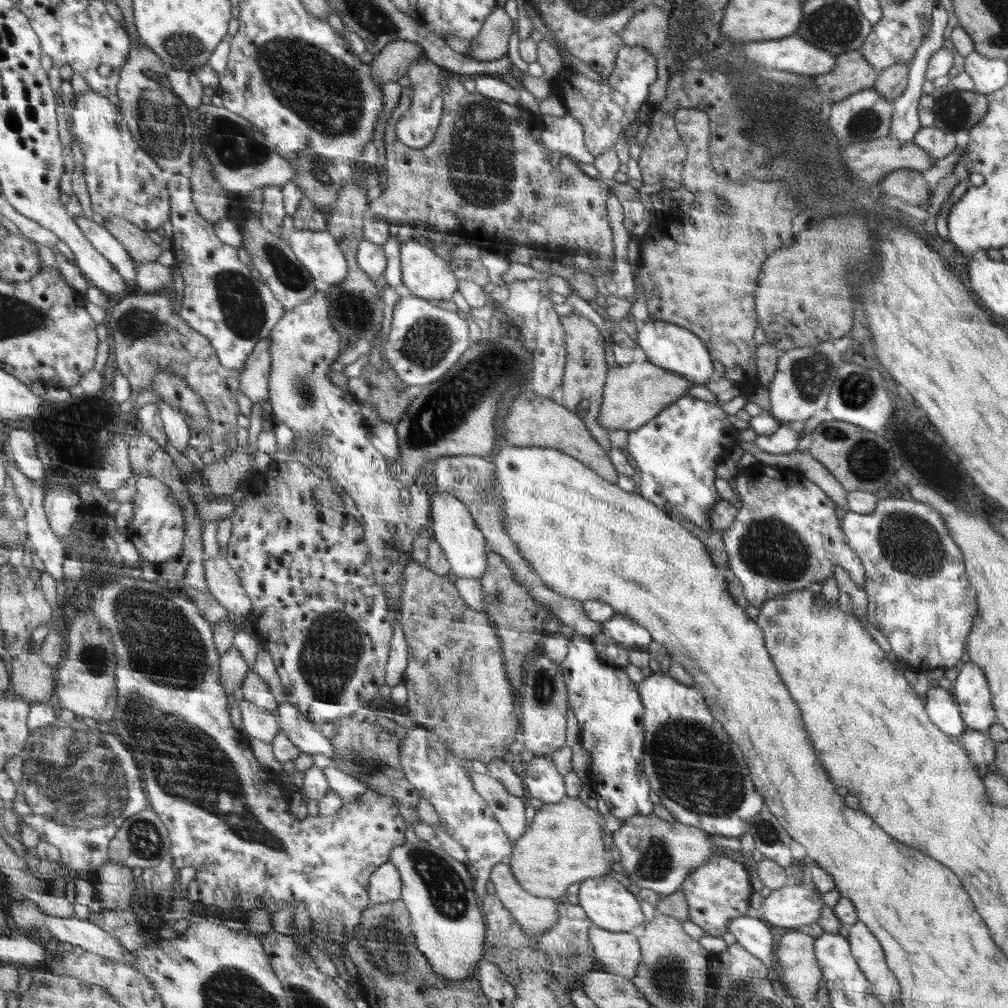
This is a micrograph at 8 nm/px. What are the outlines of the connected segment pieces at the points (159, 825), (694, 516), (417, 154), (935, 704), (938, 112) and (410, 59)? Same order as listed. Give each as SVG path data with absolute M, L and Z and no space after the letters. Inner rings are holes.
M149 808L127 820L119 830L111 845L111 860L132 868L150 868L159 865L164 859L171 857L173 848L169 828L162 820L161 814Z
M687 394L665 408L650 422L629 431L626 449L630 459L642 472L639 482L640 494L662 508L667 508L677 518L692 521L699 527L709 528L709 516L713 511L711 508L721 499L714 488L714 478L717 478L715 468L724 460L724 456L730 454L730 448L736 446L740 438L737 424L737 422L730 422L728 414L718 405Z
M452 74L440 79L440 84L443 90L443 119L439 130L436 131L434 142L428 147L409 148L397 137L395 127L402 114L404 115L402 100L398 102L392 117L387 120L383 134L387 180L383 191L370 200L367 220L384 220L388 224L409 226L416 221L428 222L438 230L446 230L448 233L452 230L472 232L482 228L490 236L510 238L512 242L518 244L533 246L537 242L542 242L549 246L550 250L556 246L564 246L568 250L582 250L582 252L592 250L590 257L597 267L600 267L603 273L614 275L614 272L609 272L608 268L615 266L614 236L612 224L608 221L607 208L609 184L602 179L586 176L574 164L572 170L565 168L566 194L558 194L560 180L552 178L554 174L554 168L550 166L552 153L546 151L544 143L540 142L540 132L542 126L545 126L540 116L530 114L527 110L520 110L518 106L507 104L502 100L483 96L477 91L470 94L464 88L462 79L456 82L456 76ZM560 202L574 204L574 208L570 208L570 218L568 218L568 208L566 208L566 218L558 218L564 216L564 208Z
M931 686L927 694L927 715L945 733L960 738L966 726L951 690Z
M948 84L935 88L933 96L933 126L950 134L960 129L972 128L988 112L986 97L975 91L958 90Z
M395 40L388 43L369 64L372 79L380 85L398 81L407 75L409 66L423 54L423 48L417 42Z

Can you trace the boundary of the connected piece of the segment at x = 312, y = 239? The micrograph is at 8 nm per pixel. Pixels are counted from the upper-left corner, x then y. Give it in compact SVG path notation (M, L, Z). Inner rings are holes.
M293 230L287 238L296 258L316 280L336 285L346 277L346 257L327 230Z

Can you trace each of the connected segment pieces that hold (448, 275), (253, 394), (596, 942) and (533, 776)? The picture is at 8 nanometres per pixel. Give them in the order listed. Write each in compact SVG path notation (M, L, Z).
M410 239L401 243L399 257L402 283L412 295L440 301L451 299L458 290L448 262L436 256L429 246Z
M268 338L259 340L258 346L247 359L240 383L240 390L253 404L268 402L270 363L269 340Z
M592 924L589 940L593 944L595 958L605 966L604 970L628 980L636 976L641 948L639 940L631 932L612 932Z
M536 755L532 761L525 763L526 779L524 787L532 798L538 798L543 804L560 802L565 793L565 780L550 756Z

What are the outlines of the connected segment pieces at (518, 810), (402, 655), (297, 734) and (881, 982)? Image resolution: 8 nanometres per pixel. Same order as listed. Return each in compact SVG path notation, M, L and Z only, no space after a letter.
M469 772L473 785L484 797L487 804L491 807L492 812L498 818L507 833L507 837L512 842L522 837L526 832L526 817L524 817L524 806L526 800L521 797L510 794L505 788L490 775Z
M400 623L394 624L394 636L390 644L390 658L386 665L386 684L394 687L400 684L410 661L410 648L406 643L405 635Z
M277 700L276 717L281 730L302 753L324 754L328 758L335 756L331 740L322 735L319 725L308 720L292 704Z
M856 921L848 927L848 942L856 964L870 981L873 995L882 1003L890 1004L900 1000L900 986L894 974L888 970L884 952L871 929L863 922Z

